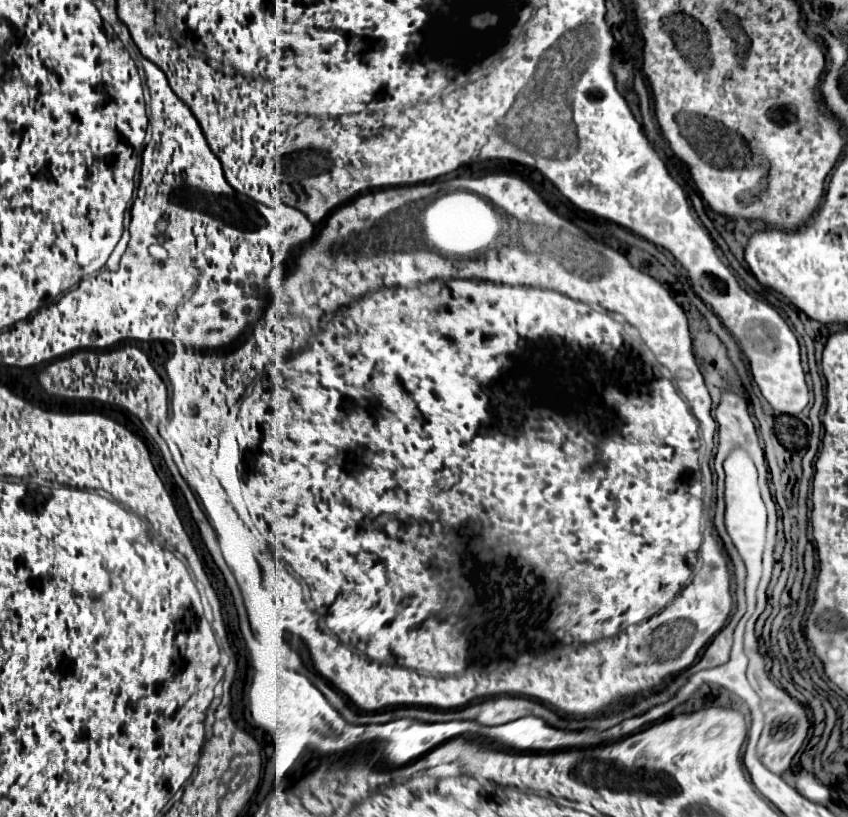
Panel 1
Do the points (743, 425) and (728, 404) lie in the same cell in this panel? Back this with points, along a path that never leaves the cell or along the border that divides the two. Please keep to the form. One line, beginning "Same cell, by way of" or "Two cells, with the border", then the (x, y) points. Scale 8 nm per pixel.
Same cell, by way of (743, 420)

